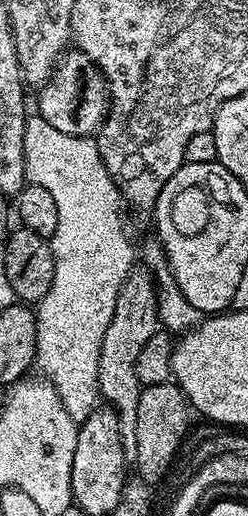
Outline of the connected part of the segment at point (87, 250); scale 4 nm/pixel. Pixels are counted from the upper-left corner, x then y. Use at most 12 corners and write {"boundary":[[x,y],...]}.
{"boundary":[[25,121],[55,198],[35,364],[80,422],[137,252],[96,139]]}

